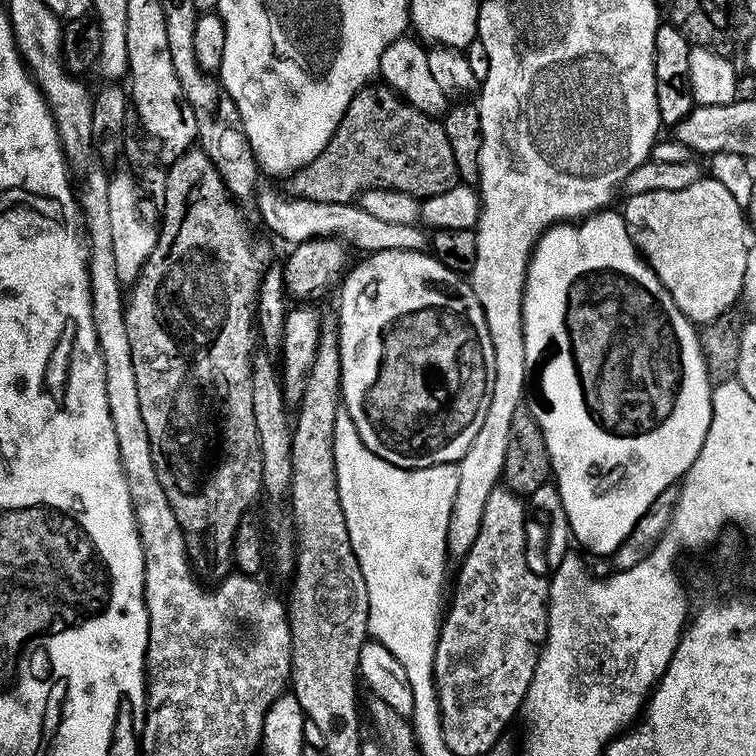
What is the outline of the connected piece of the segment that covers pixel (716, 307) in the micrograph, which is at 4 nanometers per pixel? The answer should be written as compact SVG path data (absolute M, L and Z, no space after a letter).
M701 178L682 190L654 190L650 194L628 196L625 201L622 215L630 238L684 316L703 326L729 311L735 305L732 303L741 299L750 247L750 228L746 223L745 209L734 202L730 190L726 190L722 182Z

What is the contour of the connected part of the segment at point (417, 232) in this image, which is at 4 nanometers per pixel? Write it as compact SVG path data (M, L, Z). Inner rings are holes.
M264 183L259 185L255 207L260 208L260 216L264 219L265 226L270 231L277 232L288 246L317 238L339 238L345 245L353 249L362 248L363 253L371 254L403 248L408 252L423 252L430 244L425 229L416 224L382 222L371 214L366 214L366 210L362 210L355 203L311 204L309 200L297 200L284 194L279 196L270 185Z

